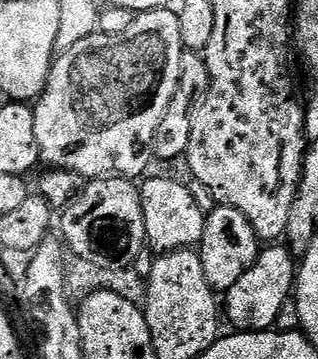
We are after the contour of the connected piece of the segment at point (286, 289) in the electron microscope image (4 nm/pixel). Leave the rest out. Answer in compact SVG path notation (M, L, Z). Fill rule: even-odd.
M267 245L262 248L257 257L257 261L250 269L243 274L237 281L237 285L233 285L233 289L229 289L225 293L227 299L227 307L225 303L225 319L232 323L236 332L241 331L269 331L276 326L275 323L279 319L279 314L283 311L283 306L288 306L289 300L292 298L297 282L297 259L291 254L291 248L286 245Z

